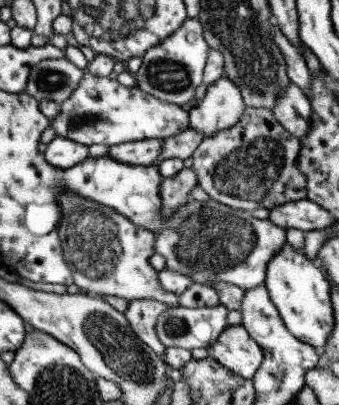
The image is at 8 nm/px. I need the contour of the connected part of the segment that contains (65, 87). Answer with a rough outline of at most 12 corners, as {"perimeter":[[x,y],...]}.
{"perimeter":[[67,58],[30,69],[25,93],[61,105],[84,72]]}

